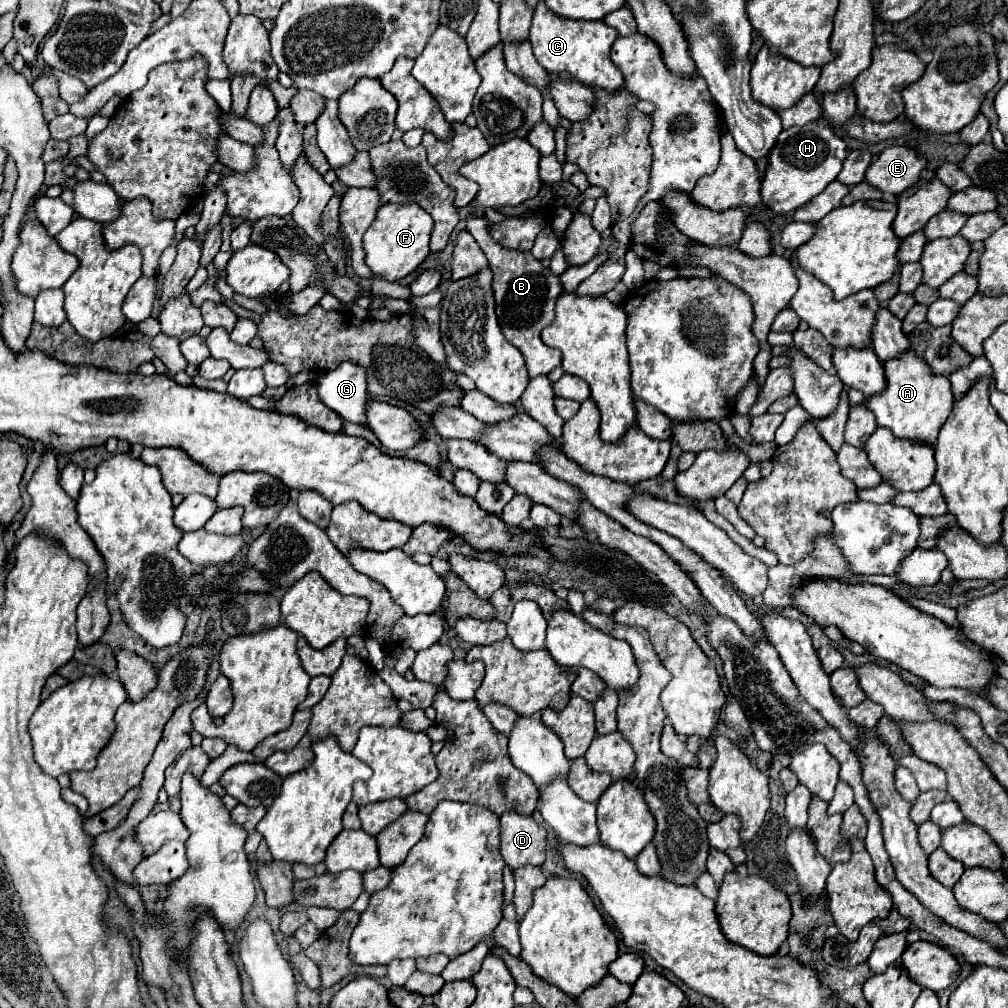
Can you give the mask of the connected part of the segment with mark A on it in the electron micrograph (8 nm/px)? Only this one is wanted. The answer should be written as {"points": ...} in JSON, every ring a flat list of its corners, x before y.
{"points":[[907,349,905,355,897,355,897,359,883,361,883,369,887,387,879,395,871,395,869,399,865,399,865,407,871,409,877,417,877,423,891,429,895,437,935,445,939,429,943,427,953,407,949,379,935,375,913,349]]}

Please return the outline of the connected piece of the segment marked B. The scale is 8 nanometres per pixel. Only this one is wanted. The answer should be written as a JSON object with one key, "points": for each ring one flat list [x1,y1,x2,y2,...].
{"points":[[467,213,467,231,475,237,483,253,487,255,489,267,493,269,493,291,497,301,497,317,503,329,505,339,513,343,525,357,529,379,535,379,539,375,551,373,557,365,561,365,561,351,547,347,541,341,541,329,547,327,555,317,555,301,561,295,561,281,557,275,551,273,549,267,545,267,541,261,537,261,531,251,515,251,499,245,493,241,489,233,489,221,485,215]]}

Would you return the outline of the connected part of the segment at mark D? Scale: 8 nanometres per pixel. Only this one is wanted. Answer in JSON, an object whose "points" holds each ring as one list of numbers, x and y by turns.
{"points":[[507,811,501,821,501,855,513,869,525,865,543,865,545,861,545,829,533,817]]}

